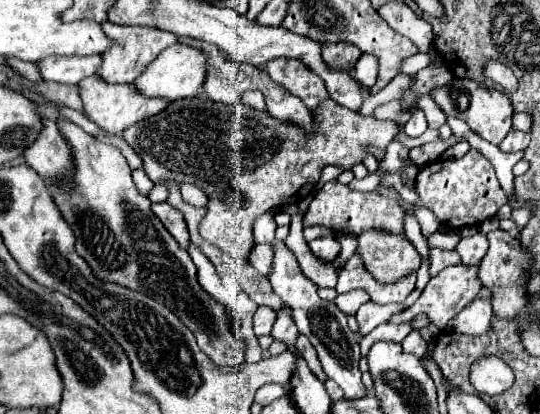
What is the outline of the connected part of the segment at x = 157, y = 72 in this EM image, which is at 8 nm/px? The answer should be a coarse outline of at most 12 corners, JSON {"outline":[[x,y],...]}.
{"outline":[[166,47],[134,85],[146,97],[196,97],[210,57]]}

